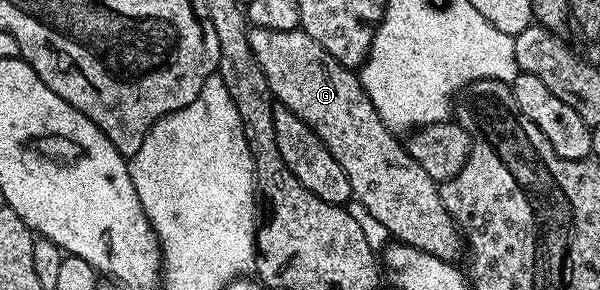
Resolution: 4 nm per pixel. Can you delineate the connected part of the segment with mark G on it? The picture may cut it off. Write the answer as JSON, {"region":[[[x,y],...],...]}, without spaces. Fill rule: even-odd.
{"region":[[[250,26],[249,40],[267,77],[267,85],[274,100],[291,109],[291,113],[302,119],[317,134],[319,141],[327,145],[331,157],[335,157],[343,173],[347,173],[347,181],[353,190],[352,198],[358,199],[365,206],[364,214],[379,221],[394,240],[423,249],[440,259],[456,260],[457,250],[461,247],[462,232],[443,205],[438,184],[413,160],[402,140],[400,143],[393,136],[396,134],[386,127],[379,113],[371,105],[360,78],[350,68],[335,61],[335,57],[324,51],[306,31],[276,31]]]}

